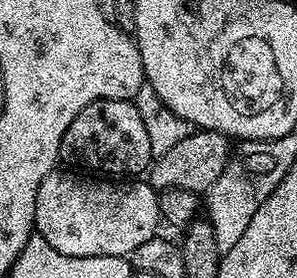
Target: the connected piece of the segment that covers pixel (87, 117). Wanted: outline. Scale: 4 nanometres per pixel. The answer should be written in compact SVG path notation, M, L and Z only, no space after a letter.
M98 99L85 105L85 109L81 109L77 117L73 117L73 125L65 129L59 157L68 168L82 169L99 177L139 177L153 162L149 149L149 133L145 133L145 121L141 121L141 113L130 99Z

